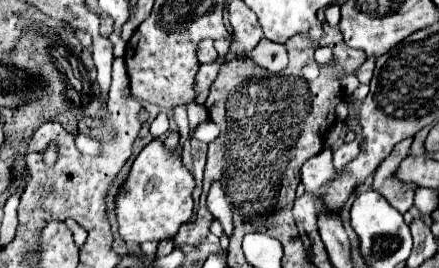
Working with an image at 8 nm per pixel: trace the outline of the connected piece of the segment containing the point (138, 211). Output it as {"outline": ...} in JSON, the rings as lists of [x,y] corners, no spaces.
{"outline":[[[161,138],[151,140],[135,158],[131,174],[117,196],[119,234],[125,242],[143,244],[151,240],[173,238],[181,224],[189,222],[193,214],[195,180],[181,162],[181,150],[167,150]]]}

